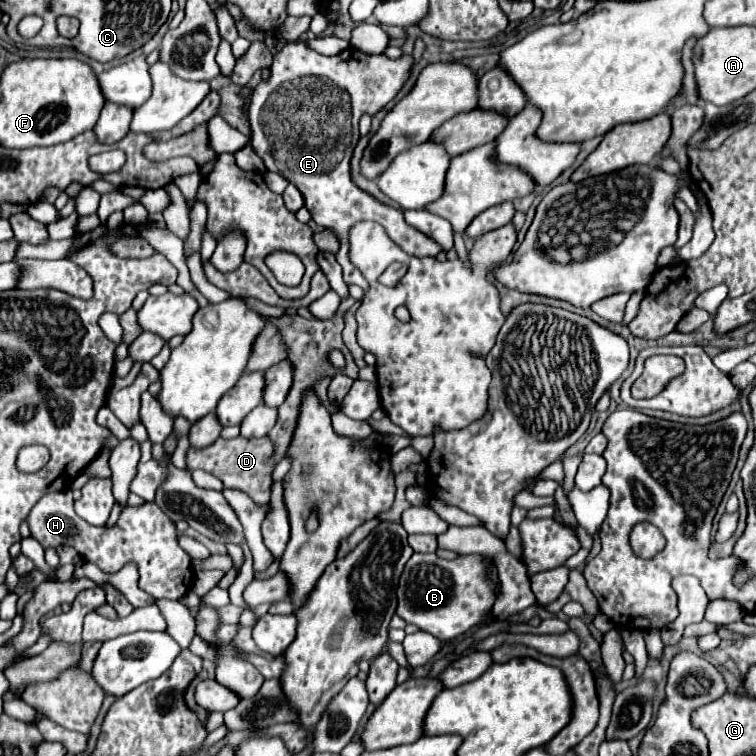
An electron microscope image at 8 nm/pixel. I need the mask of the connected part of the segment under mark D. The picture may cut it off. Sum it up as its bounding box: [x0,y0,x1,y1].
[187,436,275,504]

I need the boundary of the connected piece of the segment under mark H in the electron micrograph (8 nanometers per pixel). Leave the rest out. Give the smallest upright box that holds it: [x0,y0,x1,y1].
[27,490,193,598]

